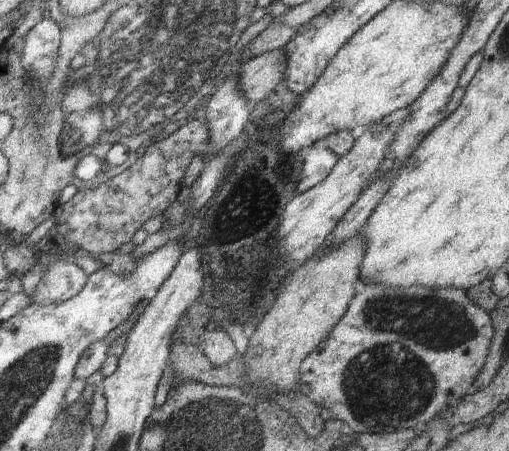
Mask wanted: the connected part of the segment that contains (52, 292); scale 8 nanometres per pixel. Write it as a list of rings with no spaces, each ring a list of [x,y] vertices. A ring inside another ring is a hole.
[[[53,262],[45,270],[44,280],[36,288],[33,302],[42,305],[67,302],[85,290],[90,277],[77,264]]]

